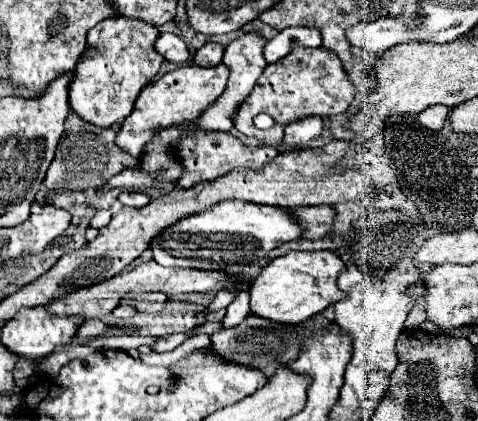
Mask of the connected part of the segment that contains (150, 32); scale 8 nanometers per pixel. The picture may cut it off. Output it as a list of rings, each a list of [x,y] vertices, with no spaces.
[[[114,17],[100,21],[86,35],[86,49],[80,55],[74,77],[68,85],[68,105],[86,123],[100,129],[126,119],[138,93],[156,77],[164,57],[156,53],[154,41],[160,31],[138,19]]]

